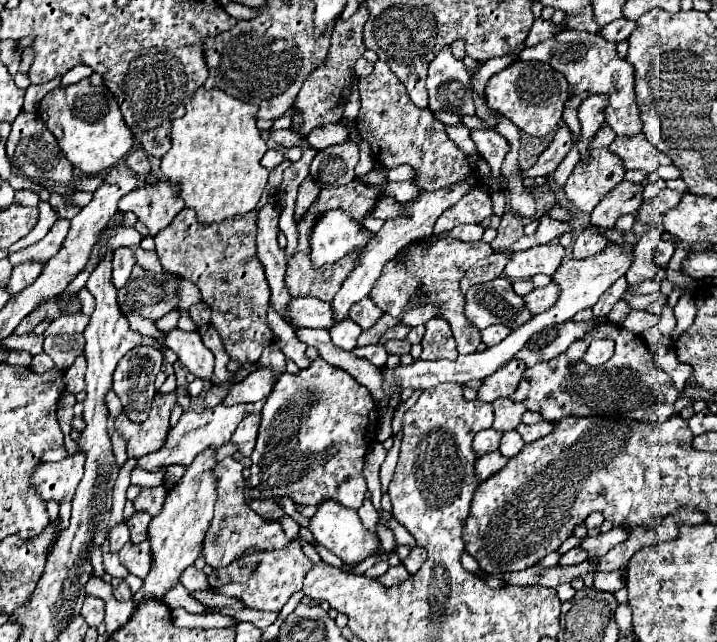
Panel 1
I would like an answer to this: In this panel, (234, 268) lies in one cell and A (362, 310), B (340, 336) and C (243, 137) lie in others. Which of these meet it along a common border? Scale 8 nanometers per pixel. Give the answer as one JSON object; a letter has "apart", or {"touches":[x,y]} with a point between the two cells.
{"A":"apart","B":"apart","C":{"touches":[216,222]}}

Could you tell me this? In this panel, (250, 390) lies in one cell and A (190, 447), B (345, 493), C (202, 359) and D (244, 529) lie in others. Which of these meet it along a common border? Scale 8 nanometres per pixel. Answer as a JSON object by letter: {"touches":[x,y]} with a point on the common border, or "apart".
{"A":{"touches":[242,403]},"B":{"touches":[271,389]},"C":"apart","D":"apart"}

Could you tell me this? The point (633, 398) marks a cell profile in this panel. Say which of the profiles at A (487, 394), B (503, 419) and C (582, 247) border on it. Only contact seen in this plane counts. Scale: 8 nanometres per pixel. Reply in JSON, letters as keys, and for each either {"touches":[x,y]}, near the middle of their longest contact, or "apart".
{"A":{"touches":[518,383]},"B":{"touches":[518,402]},"C":"apart"}

